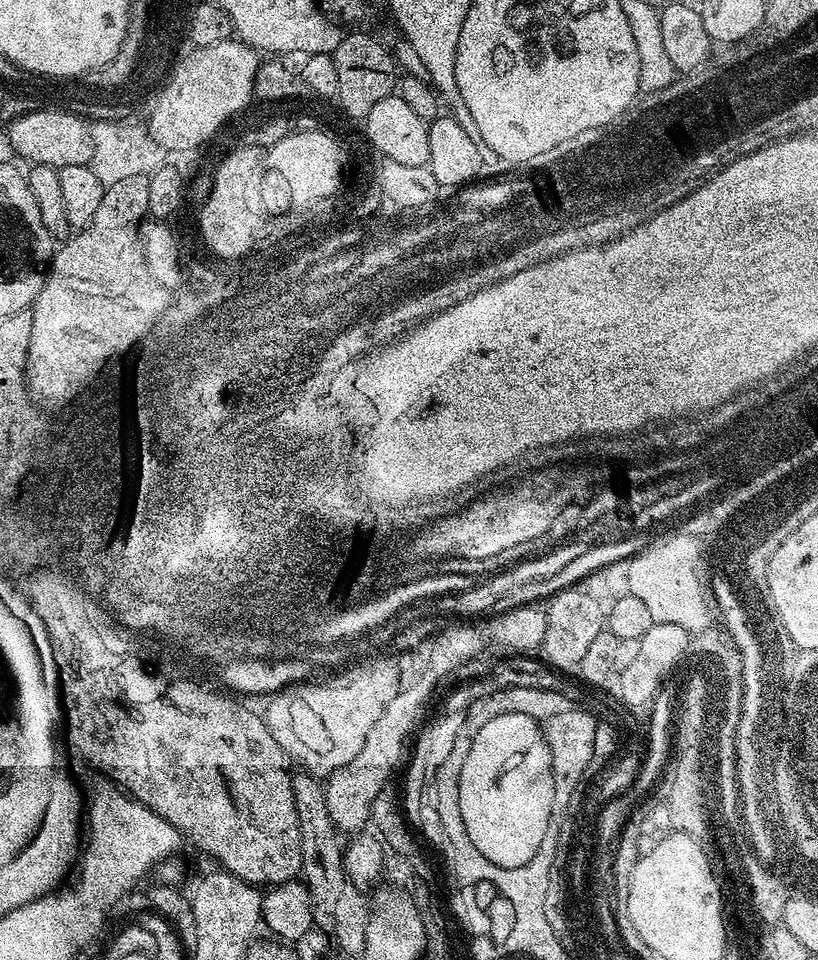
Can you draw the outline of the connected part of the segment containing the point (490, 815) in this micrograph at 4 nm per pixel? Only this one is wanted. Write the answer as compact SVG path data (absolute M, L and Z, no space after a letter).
M501 710L498 718L486 722L486 726L482 726L482 730L474 734L470 754L466 754L466 762L462 762L460 783L455 787L455 792L466 832L479 853L498 866L526 866L526 862L530 862L542 843L542 836L550 821L551 806L554 804L550 746L544 737L541 721L526 714Z

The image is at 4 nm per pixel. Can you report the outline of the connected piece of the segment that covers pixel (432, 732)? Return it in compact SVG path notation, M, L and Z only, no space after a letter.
M516 656L509 660L498 662L493 668L489 669L486 675L476 680L474 684L468 684L456 689L446 700L443 716L438 717L432 724L431 722L419 733L415 739L414 754L412 762L408 768L406 776L406 786L404 794L402 790L402 806L404 809L407 821L421 834L421 837L428 841L431 833L427 831L427 827L436 824L440 820L436 810L435 793L432 790L433 782L435 781L438 766L442 766L445 761L446 754L450 752L452 744L452 736L457 726L462 724L464 717L468 713L470 703L476 701L486 694L493 693L496 690L496 684L488 684L489 680L500 680L500 676L504 676L504 672L512 672L512 668L516 668L516 672L520 672L520 668L524 668L524 672L536 672L536 676L552 676L555 669L550 664L541 659L534 660L532 656Z

